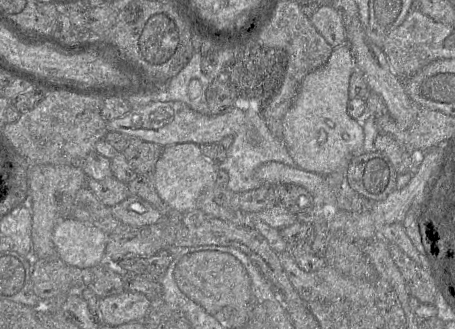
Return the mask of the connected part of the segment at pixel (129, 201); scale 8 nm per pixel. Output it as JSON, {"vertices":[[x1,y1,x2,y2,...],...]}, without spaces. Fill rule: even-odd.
{"vertices":[[129,196,122,202,112,206,112,215,123,224,132,227,145,227,156,224,164,218,152,204,139,198,138,196]]}

